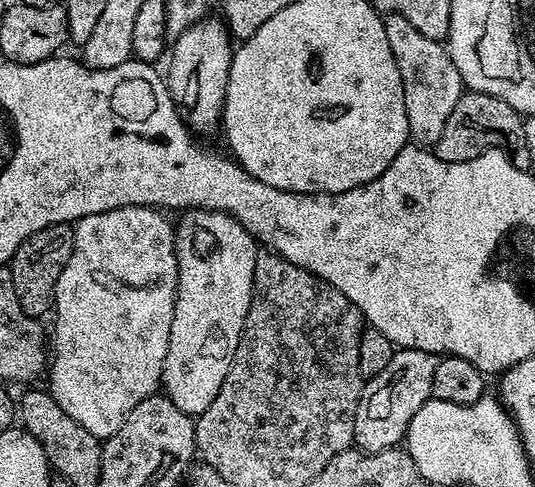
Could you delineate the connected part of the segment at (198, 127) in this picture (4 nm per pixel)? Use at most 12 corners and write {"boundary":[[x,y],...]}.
{"boundary":[[211,17],[175,34],[168,90],[197,135],[221,124],[234,41]]}

